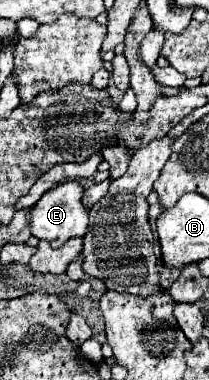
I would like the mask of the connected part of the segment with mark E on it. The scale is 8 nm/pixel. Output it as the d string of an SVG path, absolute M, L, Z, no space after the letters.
M64 182L48 190L30 210L28 226L32 236L36 236L38 240L50 242L52 248L60 248L66 240L74 236L84 236L88 230L88 210L82 204L82 194L84 194L84 188L78 182Z

